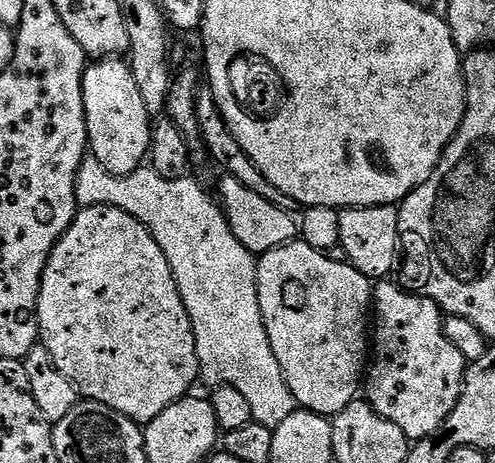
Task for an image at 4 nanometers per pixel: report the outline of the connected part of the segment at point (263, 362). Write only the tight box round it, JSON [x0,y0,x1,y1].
[76,157,296,429]

